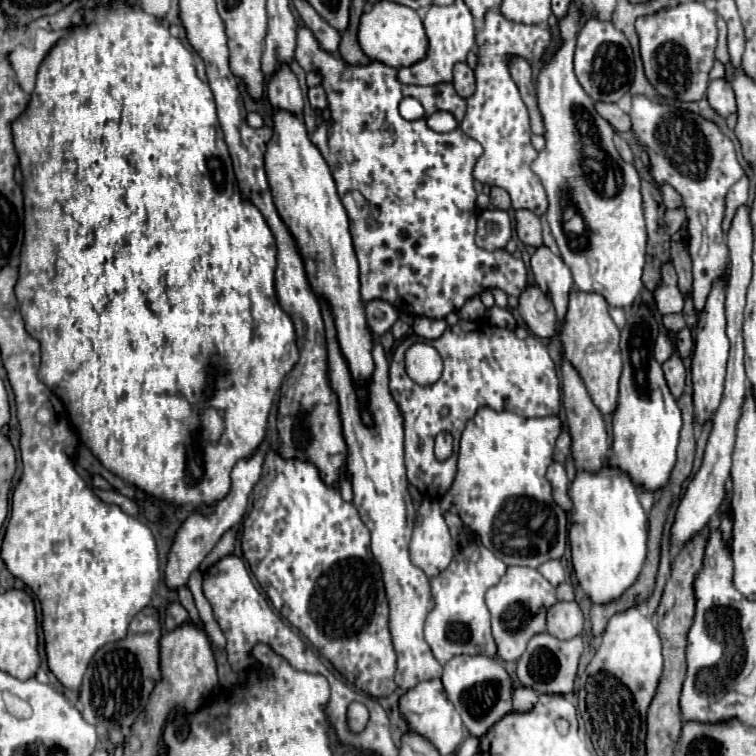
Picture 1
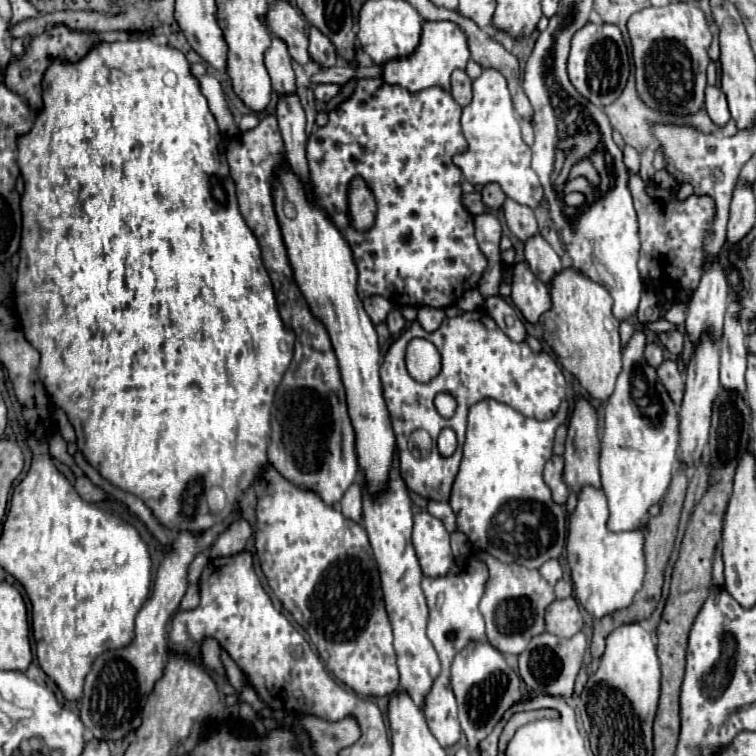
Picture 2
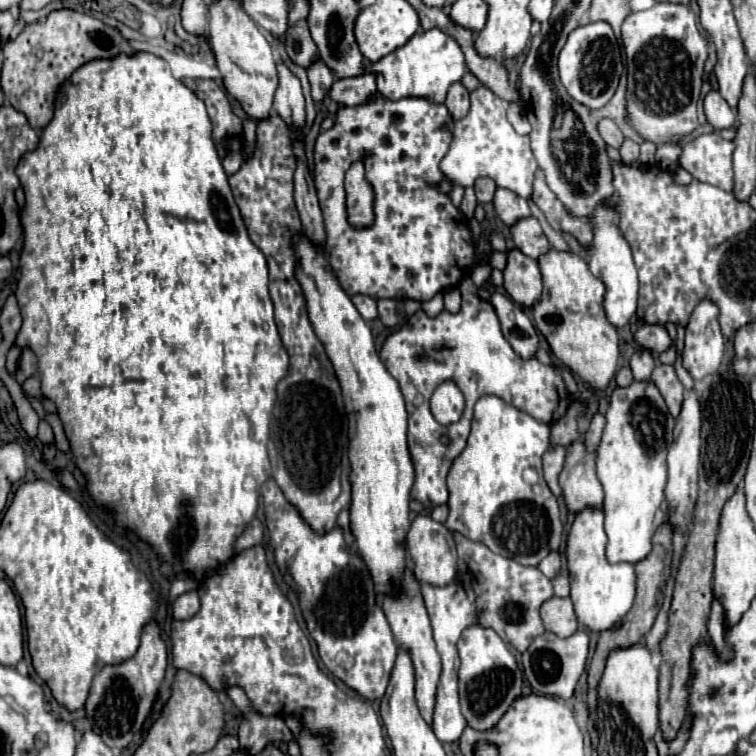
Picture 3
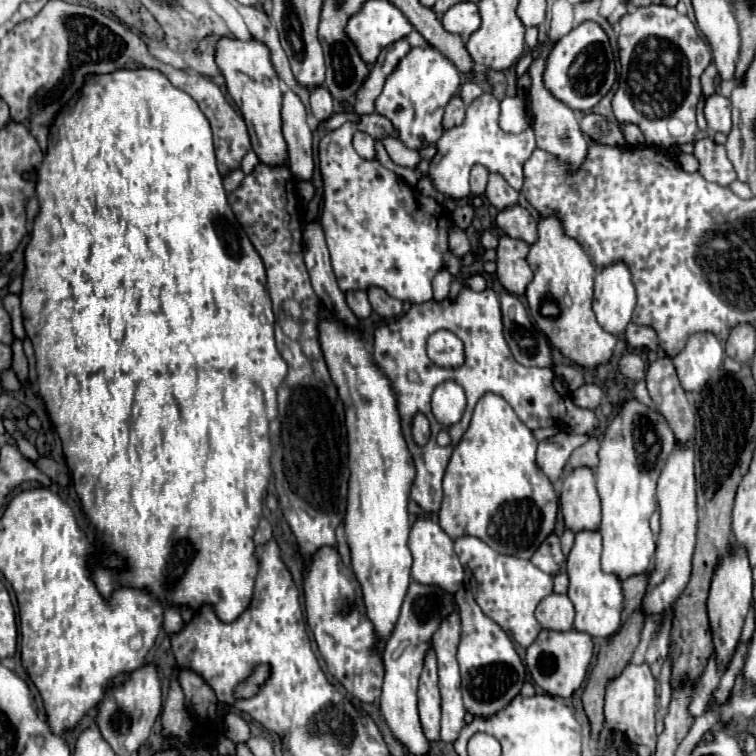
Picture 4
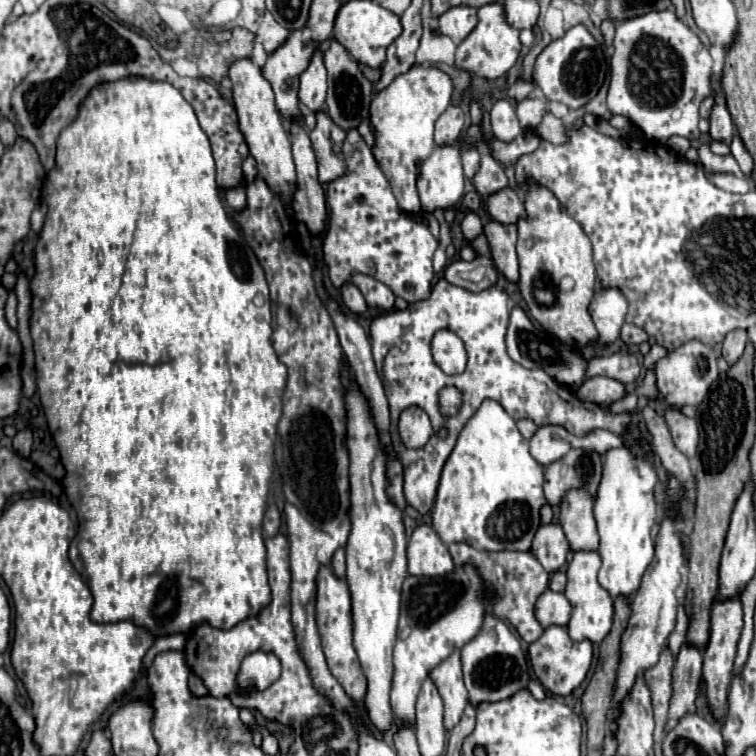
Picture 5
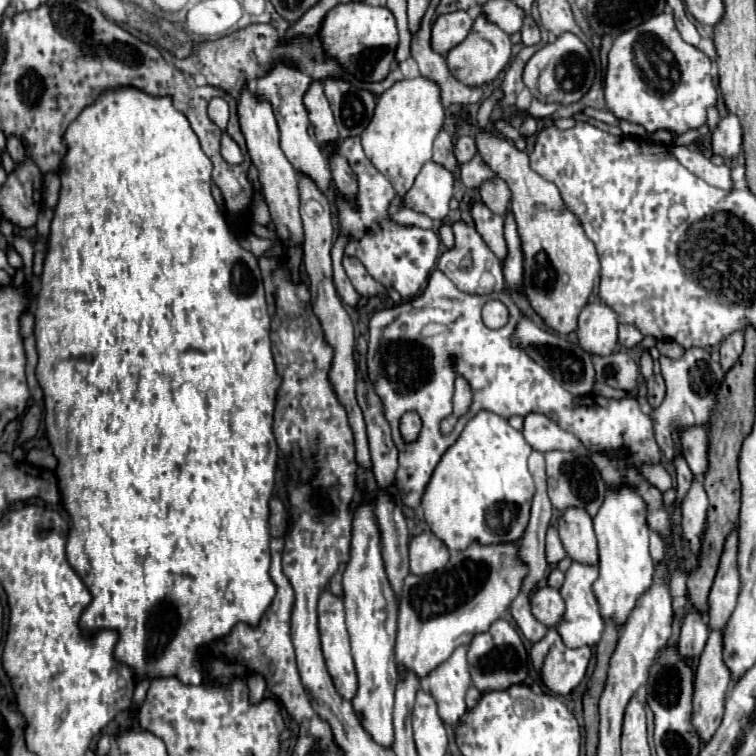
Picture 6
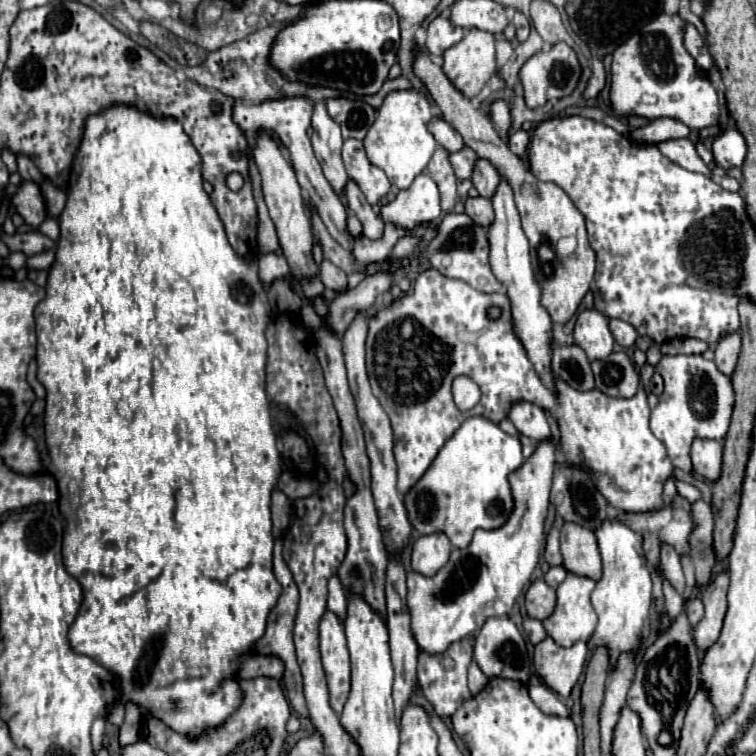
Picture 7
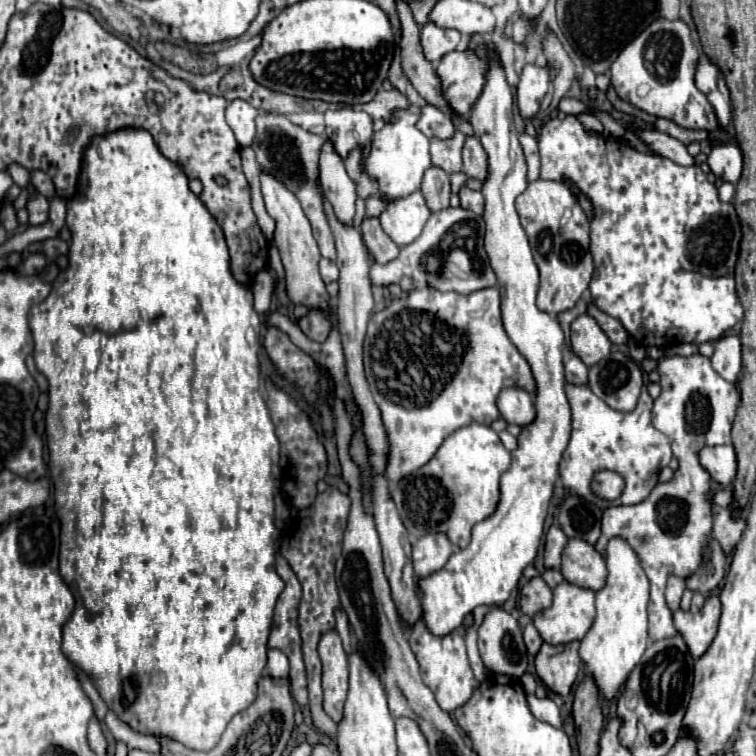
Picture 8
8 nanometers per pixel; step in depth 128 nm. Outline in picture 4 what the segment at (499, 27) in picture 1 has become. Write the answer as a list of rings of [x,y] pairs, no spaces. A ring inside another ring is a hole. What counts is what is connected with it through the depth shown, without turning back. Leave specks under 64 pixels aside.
[[[482,94],[466,108],[464,122],[452,130],[446,130],[442,138],[436,142],[436,154],[430,160],[428,176],[440,194],[450,198],[470,196],[468,176],[474,164],[484,164],[490,172],[502,174],[514,190],[522,188],[522,166],[536,148],[534,132],[532,134],[502,132],[498,126],[498,114],[500,114],[500,100],[496,100],[492,94]]]

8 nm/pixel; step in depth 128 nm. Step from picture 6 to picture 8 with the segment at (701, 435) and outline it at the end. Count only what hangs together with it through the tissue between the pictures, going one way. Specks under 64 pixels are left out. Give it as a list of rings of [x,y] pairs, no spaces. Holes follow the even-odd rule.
[[[712,446],[700,450],[700,462],[708,470],[714,482],[728,486],[736,478],[736,452],[734,446]]]

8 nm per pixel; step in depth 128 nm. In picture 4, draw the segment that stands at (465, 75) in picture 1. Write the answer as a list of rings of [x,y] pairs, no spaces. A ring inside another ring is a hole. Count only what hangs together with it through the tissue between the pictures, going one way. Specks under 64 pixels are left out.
[[[454,96],[446,104],[446,112],[444,112],[444,118],[442,118],[442,128],[450,130],[450,128],[462,124],[464,122],[464,112],[466,112],[466,104],[462,102],[460,96]]]

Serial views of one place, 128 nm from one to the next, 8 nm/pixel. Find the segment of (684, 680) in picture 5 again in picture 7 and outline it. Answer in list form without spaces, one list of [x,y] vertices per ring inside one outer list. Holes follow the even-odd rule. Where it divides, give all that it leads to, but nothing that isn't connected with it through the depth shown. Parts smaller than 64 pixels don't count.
[[[698,598],[690,600],[690,604],[688,604],[688,618],[690,618],[690,624],[692,624],[692,626],[696,626],[696,624],[698,624],[698,620],[700,620],[702,616],[704,616],[702,600],[698,600]]]

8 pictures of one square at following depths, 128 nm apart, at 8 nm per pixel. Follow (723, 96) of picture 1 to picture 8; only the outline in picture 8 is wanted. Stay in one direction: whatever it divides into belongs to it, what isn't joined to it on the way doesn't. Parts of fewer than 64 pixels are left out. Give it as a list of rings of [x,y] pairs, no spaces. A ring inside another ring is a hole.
[[[736,144],[716,146],[708,154],[708,166],[722,182],[736,184],[742,172],[742,152]]]

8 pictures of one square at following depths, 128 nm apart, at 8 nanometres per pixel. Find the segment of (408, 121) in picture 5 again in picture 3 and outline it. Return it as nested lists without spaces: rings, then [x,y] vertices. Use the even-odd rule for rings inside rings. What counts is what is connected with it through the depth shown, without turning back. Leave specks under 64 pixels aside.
[[[434,28],[428,32],[414,34],[410,42],[406,42],[398,50],[390,52],[386,58],[372,64],[370,70],[378,74],[378,92],[386,100],[426,98],[434,104],[444,104],[448,88],[454,82],[462,80],[462,74],[466,72],[466,64],[464,64],[464,54],[460,46],[454,42],[454,38]]]

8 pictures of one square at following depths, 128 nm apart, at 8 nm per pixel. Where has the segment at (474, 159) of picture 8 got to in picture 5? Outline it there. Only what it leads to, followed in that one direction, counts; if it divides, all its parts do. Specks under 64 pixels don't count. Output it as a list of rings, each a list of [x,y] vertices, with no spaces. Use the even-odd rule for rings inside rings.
[[[502,188],[494,194],[488,196],[488,212],[494,220],[506,222],[506,224],[516,224],[518,218],[524,218],[524,206],[514,188]]]

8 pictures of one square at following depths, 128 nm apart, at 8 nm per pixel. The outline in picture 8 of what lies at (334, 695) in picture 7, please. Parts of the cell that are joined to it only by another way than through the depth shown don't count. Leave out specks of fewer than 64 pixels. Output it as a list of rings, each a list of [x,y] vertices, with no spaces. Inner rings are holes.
[[[336,630],[322,636],[318,644],[322,660],[322,688],[324,688],[324,712],[338,724],[342,720],[342,708],[348,692],[348,656]]]

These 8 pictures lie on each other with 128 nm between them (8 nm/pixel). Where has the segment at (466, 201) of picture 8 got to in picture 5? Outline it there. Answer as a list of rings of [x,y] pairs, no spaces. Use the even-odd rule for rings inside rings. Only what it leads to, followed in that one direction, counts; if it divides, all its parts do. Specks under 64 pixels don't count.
[[[490,220],[484,226],[484,236],[496,268],[510,280],[518,282],[518,256],[516,256],[516,226]]]

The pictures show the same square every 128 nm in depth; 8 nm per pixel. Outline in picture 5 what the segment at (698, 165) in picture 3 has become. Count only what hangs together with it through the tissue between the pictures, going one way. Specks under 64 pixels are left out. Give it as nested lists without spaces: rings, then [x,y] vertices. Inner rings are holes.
[[[700,146],[698,156],[700,156],[700,162],[704,164],[704,168],[710,172],[732,172],[738,178],[746,178],[746,174],[742,174],[734,156],[716,156],[710,152],[708,146]]]

